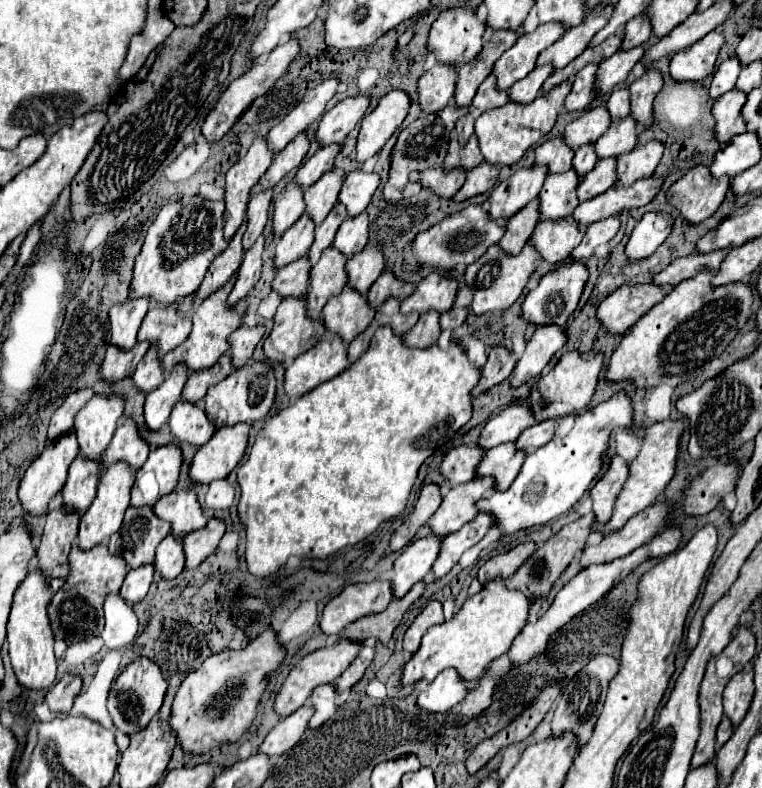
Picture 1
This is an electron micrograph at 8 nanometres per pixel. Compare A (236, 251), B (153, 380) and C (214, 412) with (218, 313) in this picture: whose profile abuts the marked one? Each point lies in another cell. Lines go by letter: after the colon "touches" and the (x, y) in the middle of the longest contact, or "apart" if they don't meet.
A: touches (218, 288)
B: touches (162, 365)
C: apart

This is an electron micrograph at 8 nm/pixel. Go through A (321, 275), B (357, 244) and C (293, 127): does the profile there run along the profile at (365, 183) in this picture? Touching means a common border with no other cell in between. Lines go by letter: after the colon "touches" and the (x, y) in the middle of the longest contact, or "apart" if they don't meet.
A: apart
B: touches (356, 214)
C: apart

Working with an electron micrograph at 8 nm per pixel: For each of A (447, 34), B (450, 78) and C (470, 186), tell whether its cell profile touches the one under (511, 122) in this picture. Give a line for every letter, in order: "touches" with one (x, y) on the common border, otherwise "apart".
A: apart
B: apart
C: touches (492, 163)

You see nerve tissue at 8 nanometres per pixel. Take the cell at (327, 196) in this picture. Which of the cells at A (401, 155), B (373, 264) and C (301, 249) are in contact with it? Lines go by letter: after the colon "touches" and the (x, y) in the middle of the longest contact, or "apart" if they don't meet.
A: apart
B: apart
C: touches (311, 217)

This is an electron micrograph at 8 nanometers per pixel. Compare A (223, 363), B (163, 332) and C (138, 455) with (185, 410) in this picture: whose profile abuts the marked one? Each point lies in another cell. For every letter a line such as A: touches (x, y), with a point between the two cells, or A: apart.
A: touches (191, 401)
B: apart
C: apart

